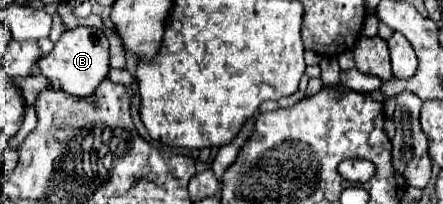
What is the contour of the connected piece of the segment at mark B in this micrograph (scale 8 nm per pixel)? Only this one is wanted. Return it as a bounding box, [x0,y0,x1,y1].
[36,26,108,98]

